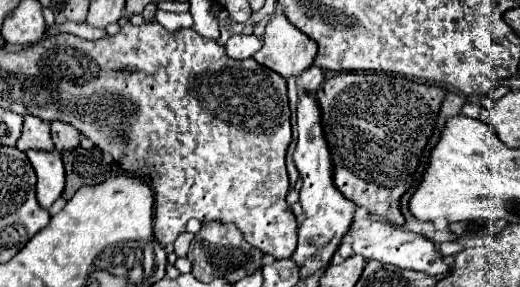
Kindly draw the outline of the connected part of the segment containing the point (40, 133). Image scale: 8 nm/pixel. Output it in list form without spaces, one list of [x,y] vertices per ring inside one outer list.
[[[25,116],[25,128],[23,128],[23,134],[17,142],[17,148],[21,152],[27,152],[27,150],[53,152],[55,144],[51,142],[49,124],[43,120],[37,120],[35,116]]]

